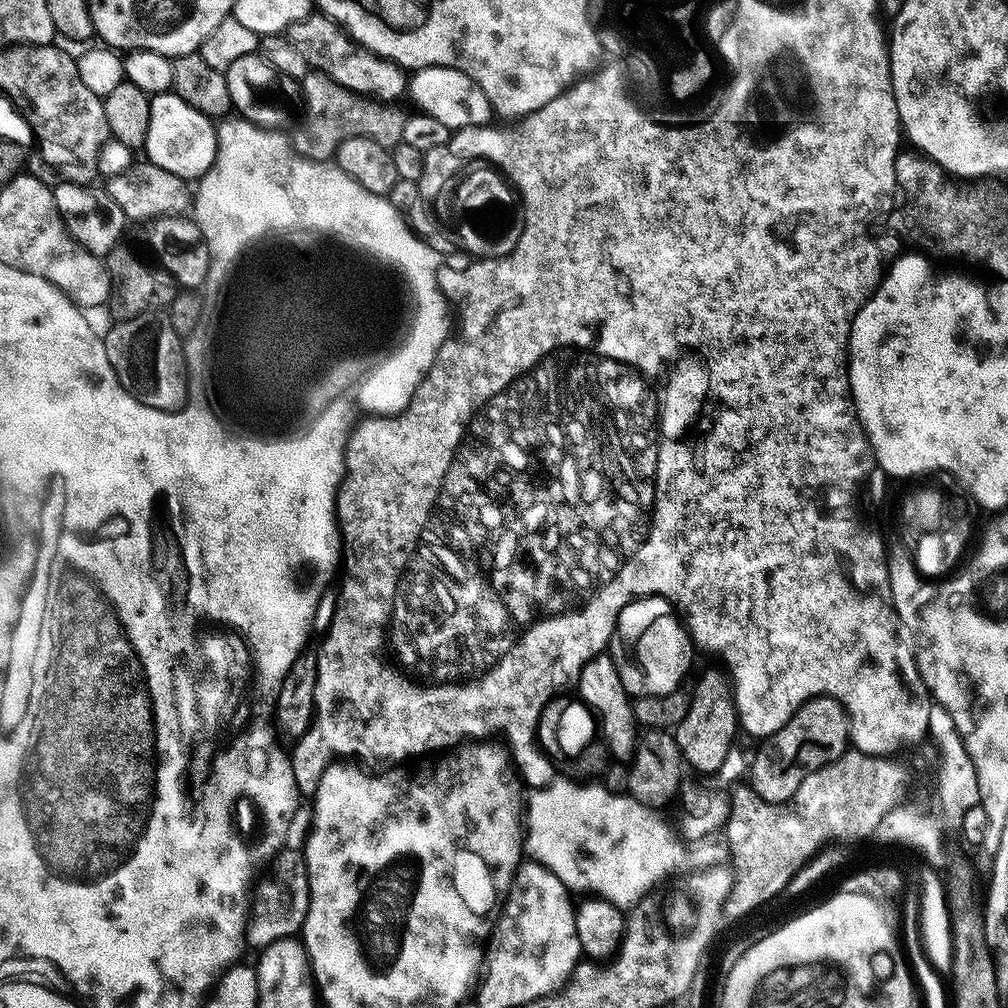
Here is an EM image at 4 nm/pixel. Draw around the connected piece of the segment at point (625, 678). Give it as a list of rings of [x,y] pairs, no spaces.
[[[643,596],[618,614],[610,655],[629,697],[670,694],[681,687],[685,683],[684,675],[692,668],[692,652],[692,637],[667,596]]]

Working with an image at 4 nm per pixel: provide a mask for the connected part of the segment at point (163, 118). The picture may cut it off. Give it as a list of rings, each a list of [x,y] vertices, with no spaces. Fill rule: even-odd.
[[[175,92],[155,93],[150,99],[150,130],[146,134],[143,151],[148,152],[147,159],[153,164],[178,174],[189,182],[199,181],[206,175],[216,157],[217,125],[206,114],[194,110]]]

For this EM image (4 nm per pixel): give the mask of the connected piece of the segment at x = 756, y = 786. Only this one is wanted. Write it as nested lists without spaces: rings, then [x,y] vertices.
[[[814,696],[803,704],[796,713],[782,726],[782,730],[771,733],[768,740],[756,752],[756,757],[752,760],[752,780],[750,787],[758,793],[762,799],[771,804],[784,804],[806,782],[814,770],[834,762],[845,751],[850,748],[850,721],[848,713],[832,696]]]

